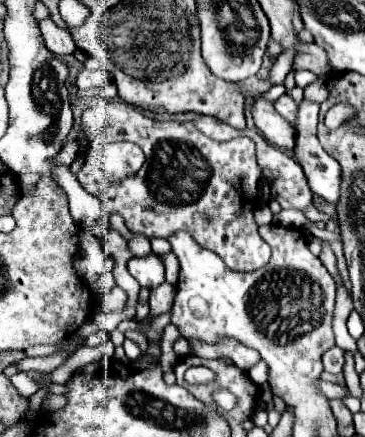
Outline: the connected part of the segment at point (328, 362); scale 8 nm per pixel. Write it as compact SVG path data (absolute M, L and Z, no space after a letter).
M331 347L329 351L325 351L323 355L323 369L327 373L341 373L345 365L345 351L339 347Z

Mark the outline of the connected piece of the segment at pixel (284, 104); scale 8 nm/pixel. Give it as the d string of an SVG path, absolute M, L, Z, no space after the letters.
M287 93L277 99L275 107L277 107L277 113L283 115L287 121L295 121L297 119L297 103Z

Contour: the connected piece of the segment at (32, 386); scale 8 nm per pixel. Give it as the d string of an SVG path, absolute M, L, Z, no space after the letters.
M25 373L13 375L13 377L11 377L11 383L13 383L13 387L15 387L23 397L31 397L33 393L39 391L39 383L37 383L35 379L27 377Z

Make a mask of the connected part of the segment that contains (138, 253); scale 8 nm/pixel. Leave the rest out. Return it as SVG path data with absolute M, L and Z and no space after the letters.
M133 233L133 241L129 243L129 249L131 249L133 257L147 257L147 255L153 253L149 241L143 235L139 235L139 233Z

